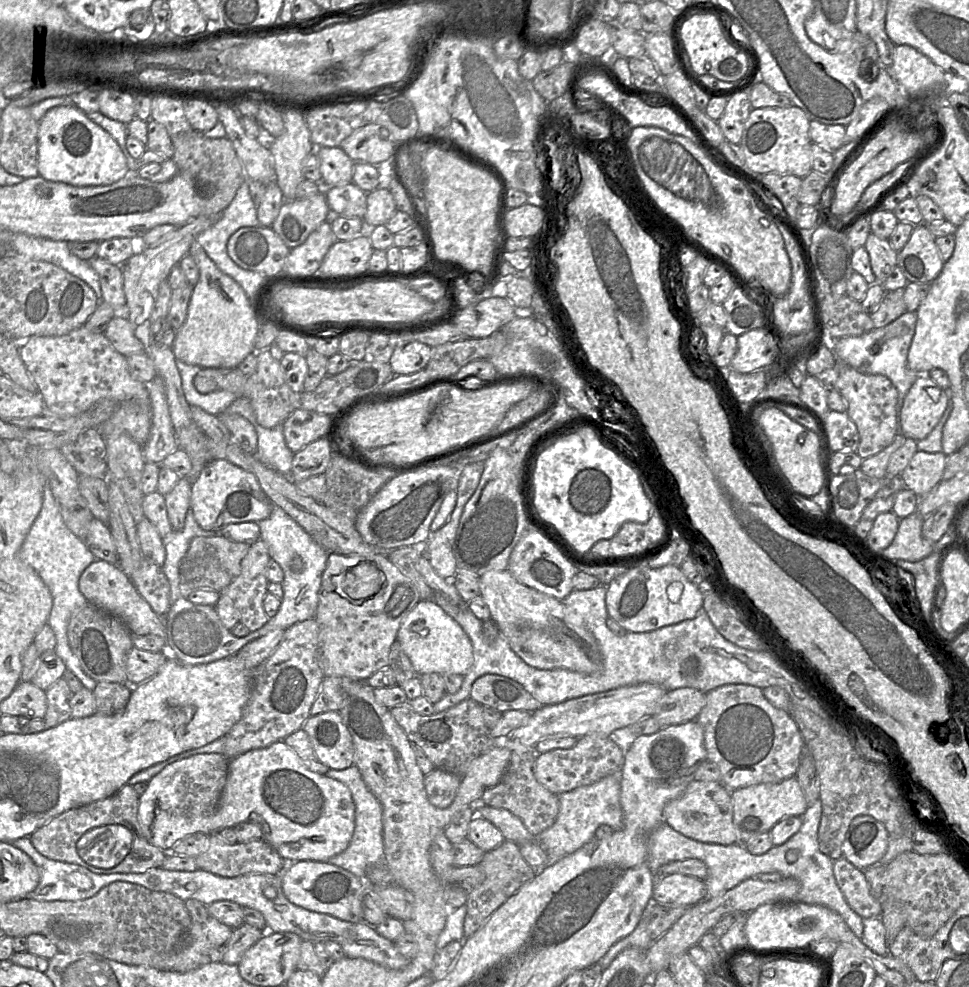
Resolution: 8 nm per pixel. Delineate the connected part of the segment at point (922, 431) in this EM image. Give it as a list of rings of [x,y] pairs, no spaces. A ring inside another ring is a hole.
[[[919,375],[904,398],[900,410],[900,432],[919,441],[925,439],[938,424],[948,406],[948,391],[937,385],[929,375]]]

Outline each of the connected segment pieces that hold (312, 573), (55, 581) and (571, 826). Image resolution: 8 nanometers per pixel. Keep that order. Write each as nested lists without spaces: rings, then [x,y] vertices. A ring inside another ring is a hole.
[[[274,505],[270,516],[258,522],[260,537],[268,548],[269,555],[281,567],[284,578],[284,595],[278,612],[259,629],[249,632],[249,642],[275,629],[286,629],[291,625],[313,619],[318,605],[322,574],[329,553],[324,550],[305,530],[294,521],[281,507]]]
[[[46,480],[42,507],[23,542],[20,558],[36,571],[52,595],[53,604],[47,624],[52,628],[56,637],[54,652],[62,659],[66,669],[73,672],[82,684],[92,691],[96,687],[97,682],[85,674],[79,660],[71,651],[67,638],[67,628],[74,613],[88,603],[79,590],[78,582],[81,573],[96,558],[86,547],[85,543],[65,525],[60,511],[60,504],[55,500]]]
[[[621,771],[606,776],[594,784],[559,794],[560,809],[555,823],[537,837],[537,842],[547,854],[546,867],[574,853],[595,838],[595,831],[600,825],[610,826],[615,831],[620,830],[623,826],[620,794]]]

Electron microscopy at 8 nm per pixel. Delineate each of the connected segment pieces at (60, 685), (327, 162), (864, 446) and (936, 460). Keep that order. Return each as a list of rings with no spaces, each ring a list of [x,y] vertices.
[[[63,677],[45,690],[45,692],[47,711],[43,720],[47,729],[55,727],[72,717],[71,697],[73,693]]]
[[[316,147],[320,159],[322,187],[329,188],[352,182],[355,162],[338,147]]]
[[[837,361],[839,377],[837,390],[846,402],[846,413],[855,423],[859,432],[857,454],[866,459],[888,447],[898,434],[898,391],[894,384],[883,375],[863,374]]]
[[[917,451],[900,477],[904,487],[925,496],[942,481],[947,456],[943,452]]]

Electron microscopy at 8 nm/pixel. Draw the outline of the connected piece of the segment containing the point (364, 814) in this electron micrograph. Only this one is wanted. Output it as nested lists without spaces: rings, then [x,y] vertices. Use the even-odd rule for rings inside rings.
[[[357,766],[343,770],[329,769],[325,775],[343,783],[350,790],[355,804],[355,829],[350,844],[346,850],[331,857],[328,863],[365,879],[368,867],[384,857],[382,806],[367,787]]]

